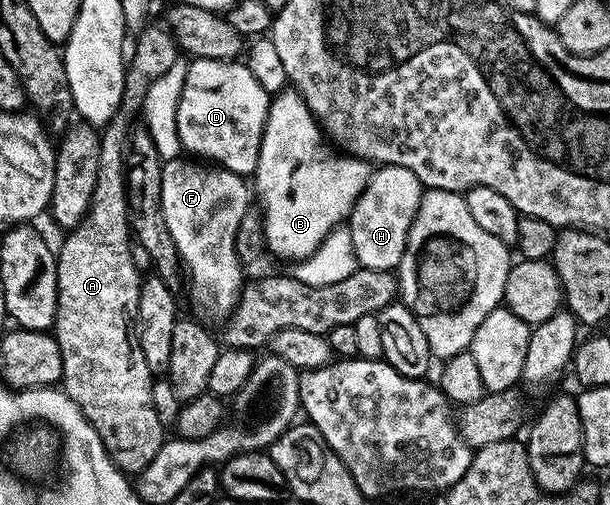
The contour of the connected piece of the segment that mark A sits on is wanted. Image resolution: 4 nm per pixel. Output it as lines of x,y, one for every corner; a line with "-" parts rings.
147,25
134,39
135,48
130,48
126,64
124,95
115,115
101,131
97,185
91,204
86,217
57,251
57,313
53,328
61,349
62,390
97,429
109,457
124,473
146,469
165,442
165,424
157,417
157,409
153,409
153,376
133,330
141,274
131,256
133,232
127,218
129,128
136,122
135,115
137,119
143,110
149,85
181,59
175,36
166,26

